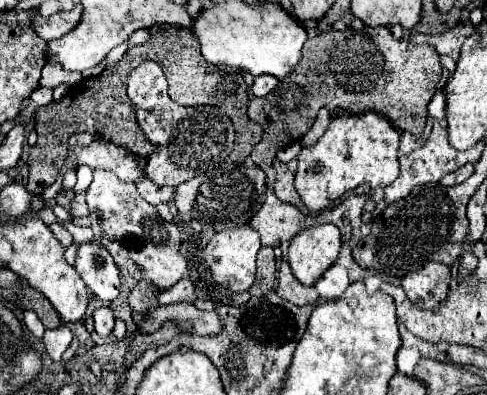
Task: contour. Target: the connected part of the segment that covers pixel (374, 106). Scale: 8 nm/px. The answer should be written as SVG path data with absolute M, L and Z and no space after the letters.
M364 27L364 29L346 29L346 31L324 31L310 37L304 45L300 63L278 81L276 89L266 97L254 97L248 105L248 117L258 121L264 127L264 139L254 147L252 161L258 167L272 165L280 149L298 143L316 121L316 113L326 107L332 115L336 113L380 113L384 115L398 131L408 131L420 135L426 125L426 105L436 93L440 81L440 55L430 45L412 45L406 39L394 39L386 27Z

